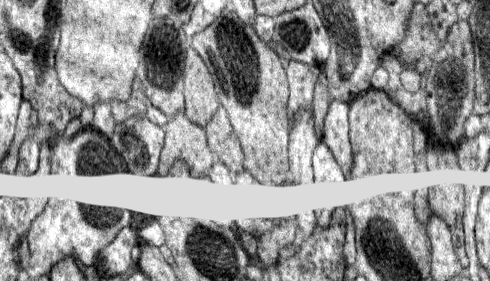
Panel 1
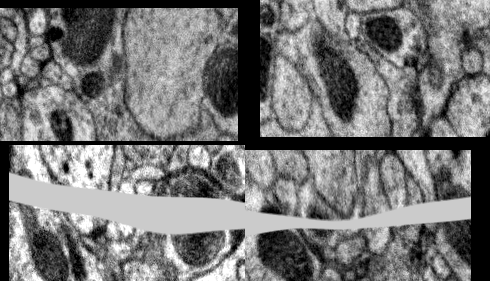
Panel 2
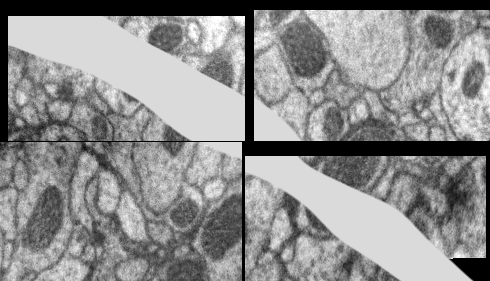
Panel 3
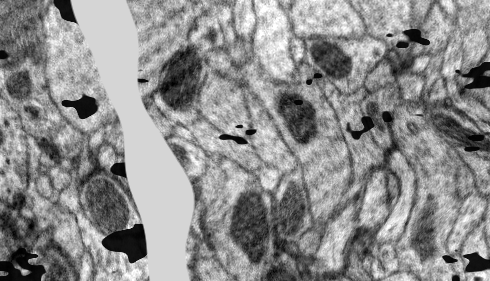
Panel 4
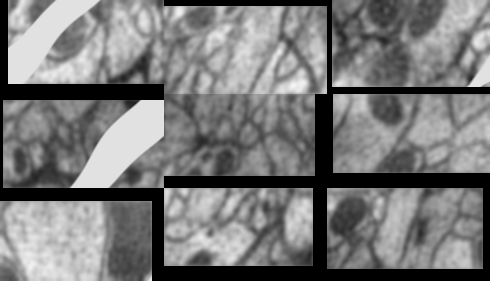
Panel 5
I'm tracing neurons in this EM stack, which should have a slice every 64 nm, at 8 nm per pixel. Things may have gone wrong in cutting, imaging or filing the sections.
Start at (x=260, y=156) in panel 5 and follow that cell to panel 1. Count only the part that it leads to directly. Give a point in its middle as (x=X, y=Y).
(x=392, y=254)

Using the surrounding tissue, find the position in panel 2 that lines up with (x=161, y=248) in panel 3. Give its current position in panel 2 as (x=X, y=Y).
(x=351, y=269)

